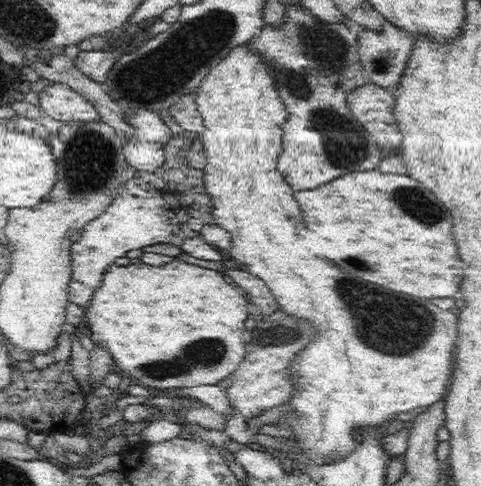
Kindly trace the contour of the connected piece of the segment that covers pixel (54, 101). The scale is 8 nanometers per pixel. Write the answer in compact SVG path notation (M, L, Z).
M50 82L36 95L39 109L61 122L99 120L98 112L84 97L64 83Z

